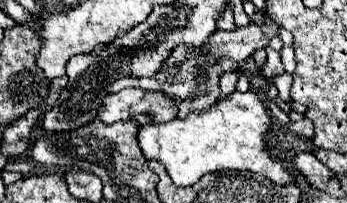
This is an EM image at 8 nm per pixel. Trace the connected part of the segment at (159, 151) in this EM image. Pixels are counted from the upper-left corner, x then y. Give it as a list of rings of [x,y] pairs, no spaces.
[[[254,91],[232,93],[226,99],[218,99],[206,111],[190,111],[184,119],[176,117],[166,123],[148,123],[138,127],[138,147],[146,159],[160,161],[166,173],[178,187],[190,187],[200,181],[202,175],[234,169],[260,173],[272,183],[288,185],[294,175],[286,171],[280,159],[274,159],[264,145],[270,117],[264,111],[264,103]]]

